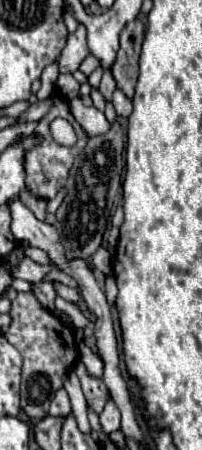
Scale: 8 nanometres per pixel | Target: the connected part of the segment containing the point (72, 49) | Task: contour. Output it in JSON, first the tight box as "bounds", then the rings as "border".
{"bounds":[57,23,89,73],"border":[[[79,23],[77,31],[69,35],[65,49],[61,51],[57,65],[59,65],[59,73],[75,73],[79,69],[79,65],[83,63],[83,59],[89,55],[87,49],[87,29],[83,23]]]}

